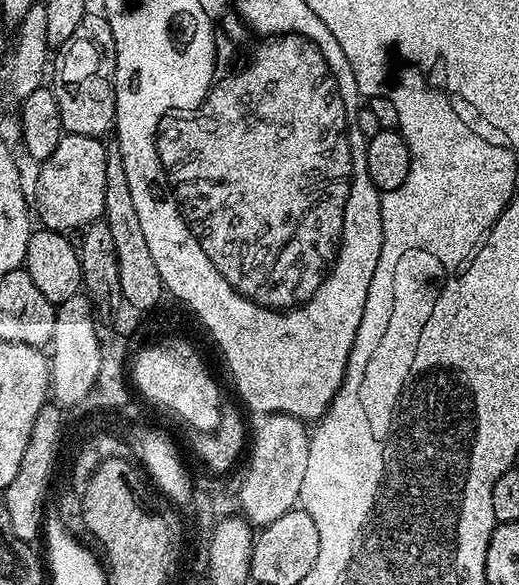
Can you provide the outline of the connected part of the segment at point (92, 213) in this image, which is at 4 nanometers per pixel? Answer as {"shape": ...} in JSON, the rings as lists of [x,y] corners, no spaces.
{"shape":[[[66,134],[63,135],[62,141],[56,146],[56,150],[52,150],[52,154],[48,159],[41,161],[40,167],[42,168],[38,172],[38,185],[34,188],[34,196],[32,192],[32,200],[38,203],[38,212],[36,208],[36,216],[40,221],[41,227],[50,228],[54,232],[60,232],[65,234],[68,230],[72,230],[73,227],[85,228],[87,224],[93,222],[93,220],[103,219],[102,211],[104,210],[104,170],[106,169],[106,144],[97,136],[85,136],[84,134]]]}

